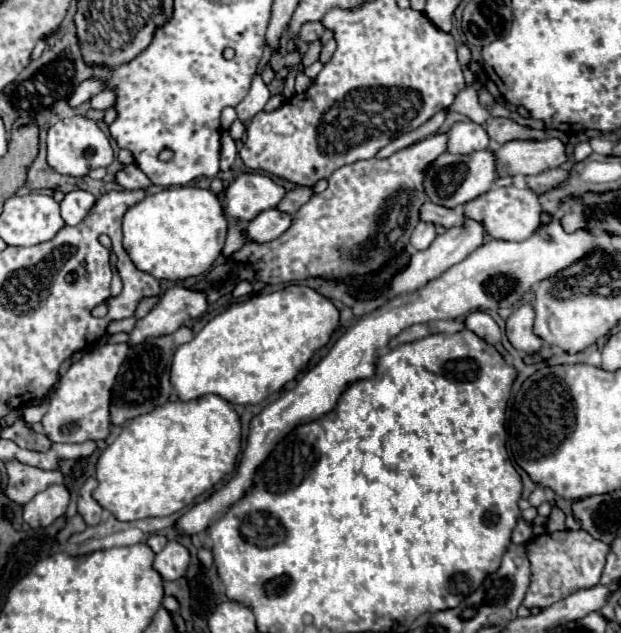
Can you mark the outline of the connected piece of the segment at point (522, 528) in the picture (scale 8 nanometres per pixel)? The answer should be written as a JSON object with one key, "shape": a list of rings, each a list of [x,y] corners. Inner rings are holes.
{"shape":[[[519,519],[517,521],[517,527],[513,531],[513,543],[527,543],[531,537],[533,537],[531,523],[525,521],[525,519]]]}

